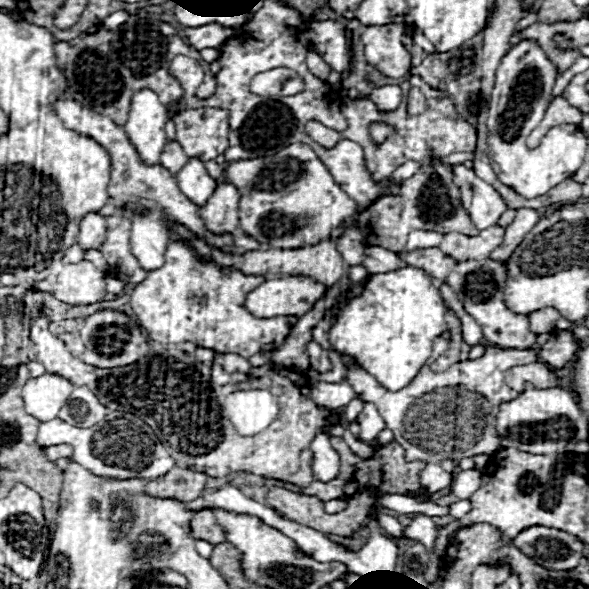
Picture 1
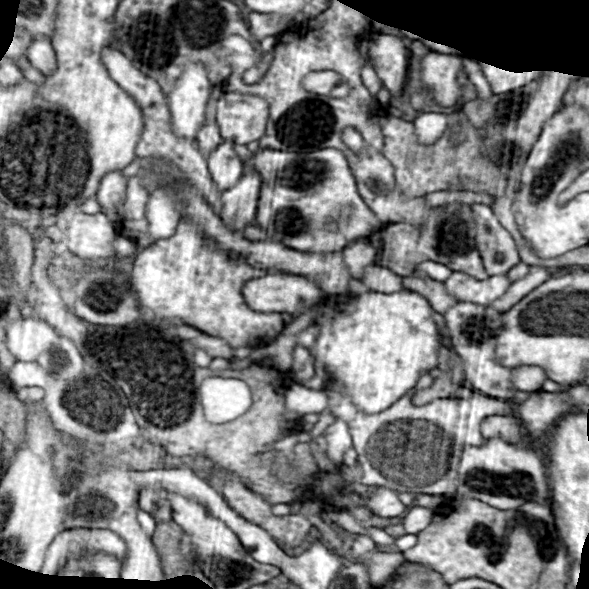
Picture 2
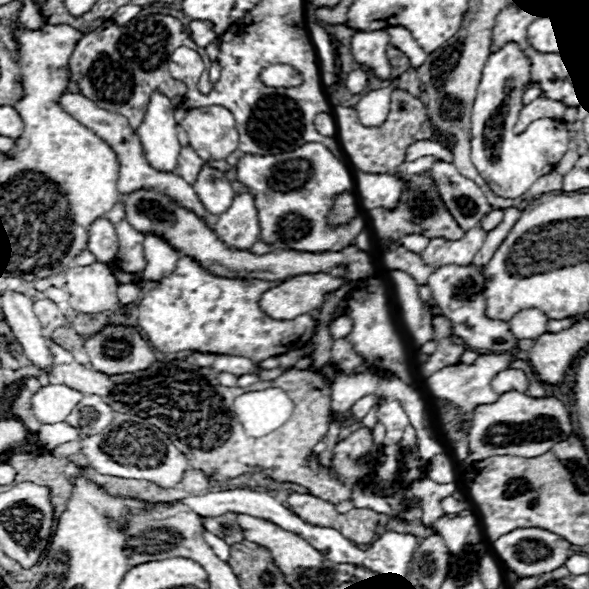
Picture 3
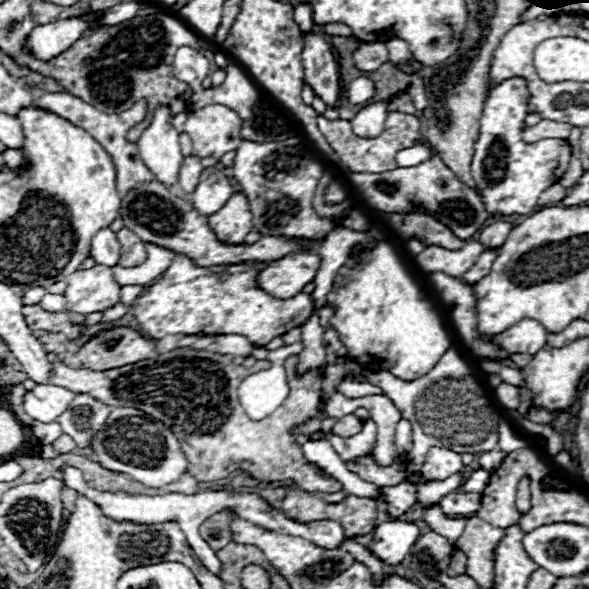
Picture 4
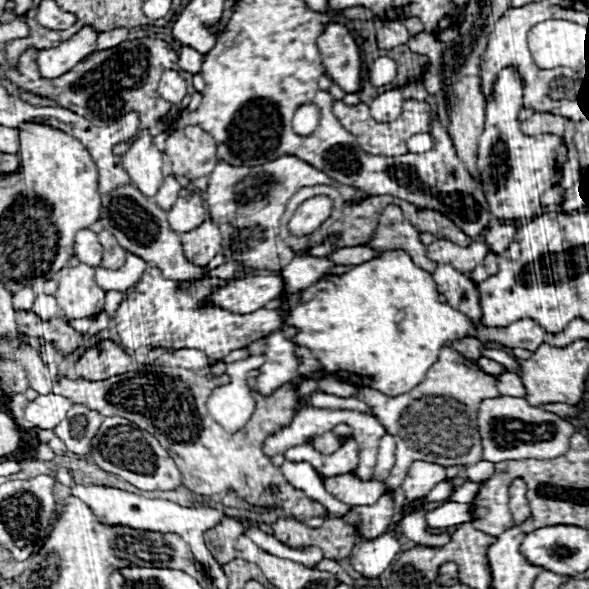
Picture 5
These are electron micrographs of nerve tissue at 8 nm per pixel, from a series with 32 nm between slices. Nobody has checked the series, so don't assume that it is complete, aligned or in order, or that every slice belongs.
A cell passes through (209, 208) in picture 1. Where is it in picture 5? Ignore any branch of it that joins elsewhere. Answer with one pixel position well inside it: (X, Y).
(201, 245)

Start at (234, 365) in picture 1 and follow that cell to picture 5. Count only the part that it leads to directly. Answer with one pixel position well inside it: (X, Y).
(191, 359)

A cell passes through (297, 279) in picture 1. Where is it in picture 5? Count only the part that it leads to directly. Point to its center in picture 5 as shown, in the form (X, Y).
(245, 296)

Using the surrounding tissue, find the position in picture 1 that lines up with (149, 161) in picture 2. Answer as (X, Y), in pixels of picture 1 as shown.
(122, 198)

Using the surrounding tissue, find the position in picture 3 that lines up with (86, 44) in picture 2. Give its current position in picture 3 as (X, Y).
(48, 97)

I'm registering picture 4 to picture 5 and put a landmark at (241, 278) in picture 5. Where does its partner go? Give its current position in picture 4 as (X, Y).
(278, 256)

